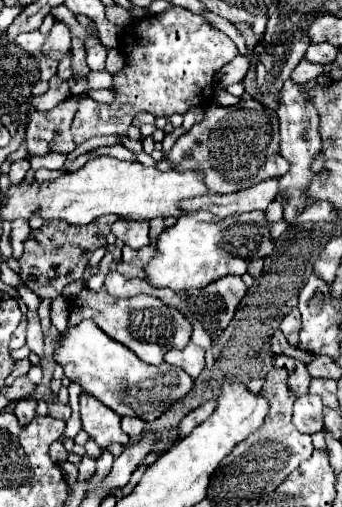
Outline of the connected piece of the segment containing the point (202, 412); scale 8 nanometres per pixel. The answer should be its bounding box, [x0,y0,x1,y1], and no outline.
[178,399,214,437]

